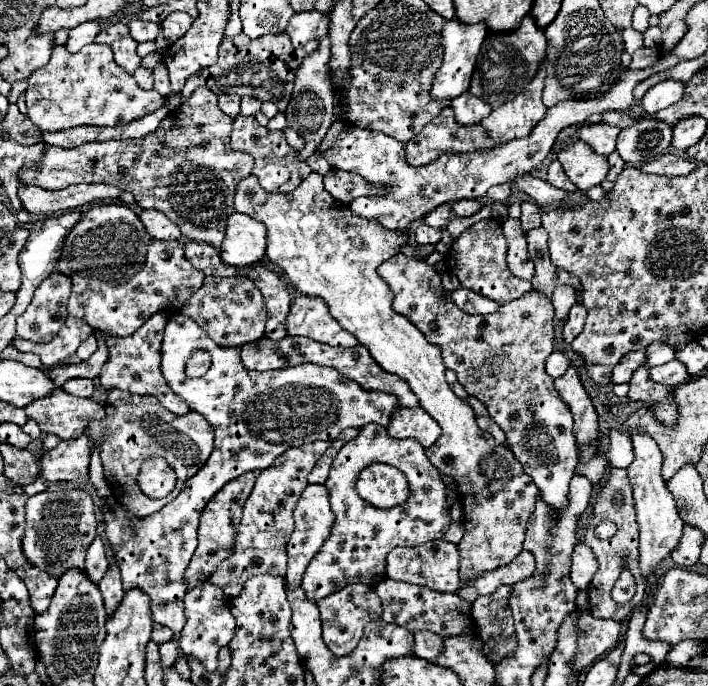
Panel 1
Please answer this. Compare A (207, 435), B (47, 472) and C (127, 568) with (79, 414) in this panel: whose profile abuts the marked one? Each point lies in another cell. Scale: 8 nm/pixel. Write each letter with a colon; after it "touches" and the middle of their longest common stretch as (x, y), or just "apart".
A: touches (96, 419)
B: touches (73, 438)
C: apart

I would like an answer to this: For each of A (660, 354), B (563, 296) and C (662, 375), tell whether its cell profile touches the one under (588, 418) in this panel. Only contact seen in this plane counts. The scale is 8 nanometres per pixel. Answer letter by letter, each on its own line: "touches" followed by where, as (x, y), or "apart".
A: apart
B: apart
C: apart

